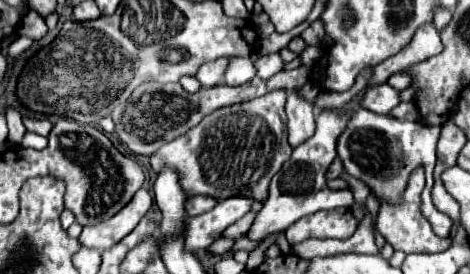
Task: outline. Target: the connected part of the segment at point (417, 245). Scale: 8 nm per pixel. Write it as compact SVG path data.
M418 166L408 180L408 186L402 194L400 204L388 204L382 202L380 210L378 210L378 220L376 220L376 228L378 232L386 238L388 244L392 244L394 250L402 250L406 254L412 252L444 252L446 248L452 246L452 238L440 238L434 234L432 226L428 224L428 220L420 214L420 192L424 188L424 168Z

